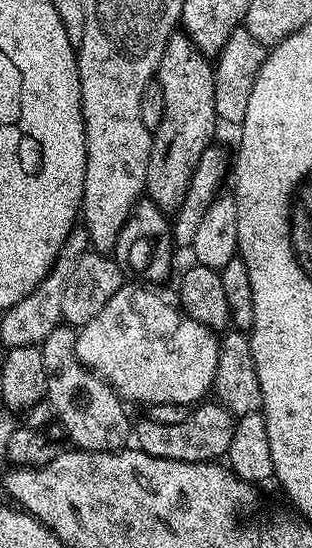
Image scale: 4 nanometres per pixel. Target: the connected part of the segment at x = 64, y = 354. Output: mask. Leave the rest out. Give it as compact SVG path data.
M61 323L54 327L54 331L50 331L50 335L46 335L46 339L39 346L42 355L42 364L46 366L46 387L48 392L46 400L52 406L55 420L60 421L60 425L64 428L63 436L73 442L75 448L85 449L87 453L111 453L119 451L129 444L130 434L133 432L133 422L128 422L128 413L125 402L122 400L116 390L110 388L98 374L93 373L91 369L87 369L78 359L76 354L76 335L77 330L67 323Z

